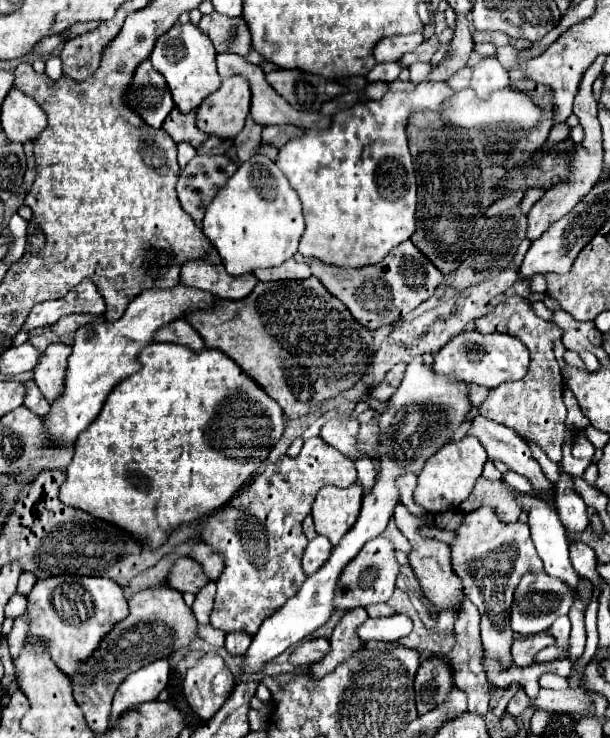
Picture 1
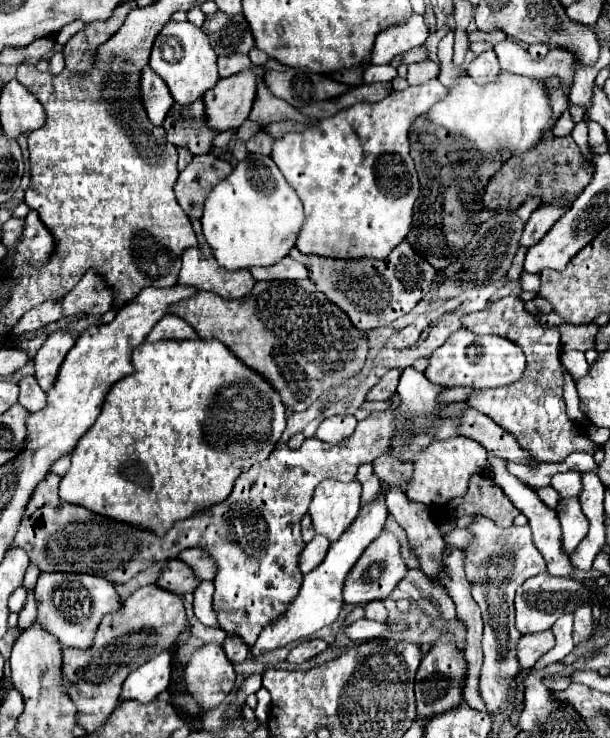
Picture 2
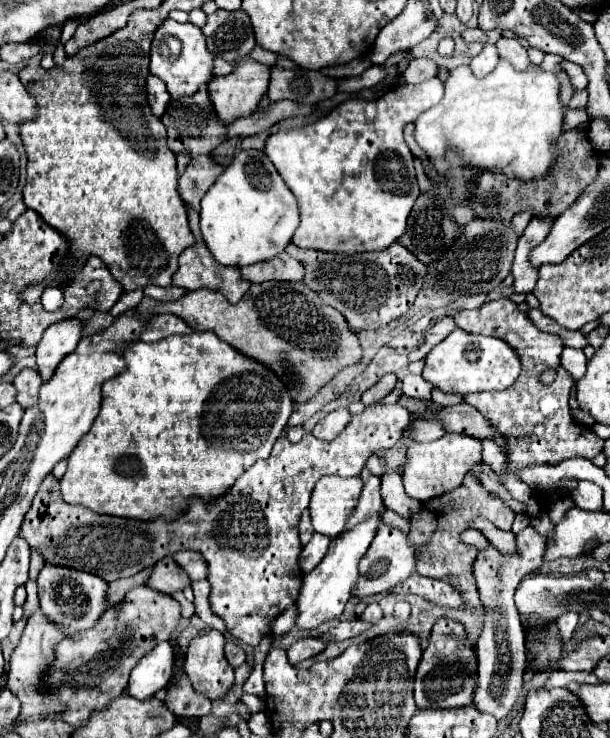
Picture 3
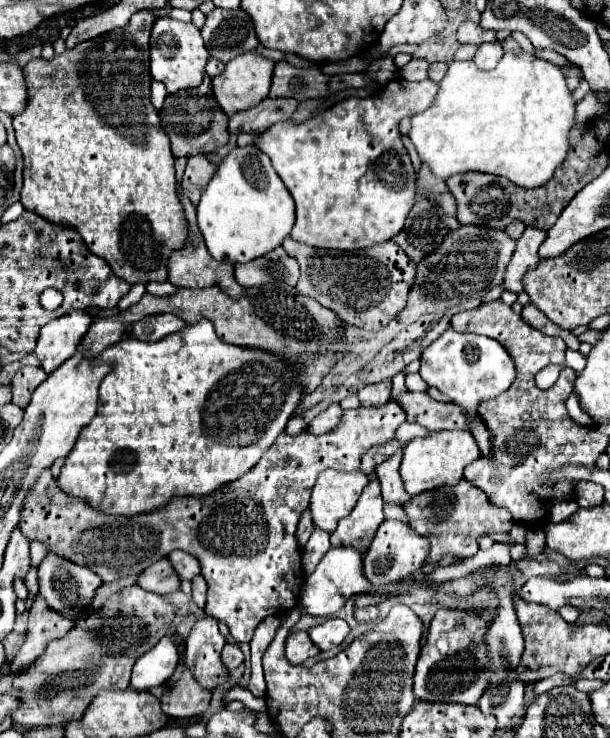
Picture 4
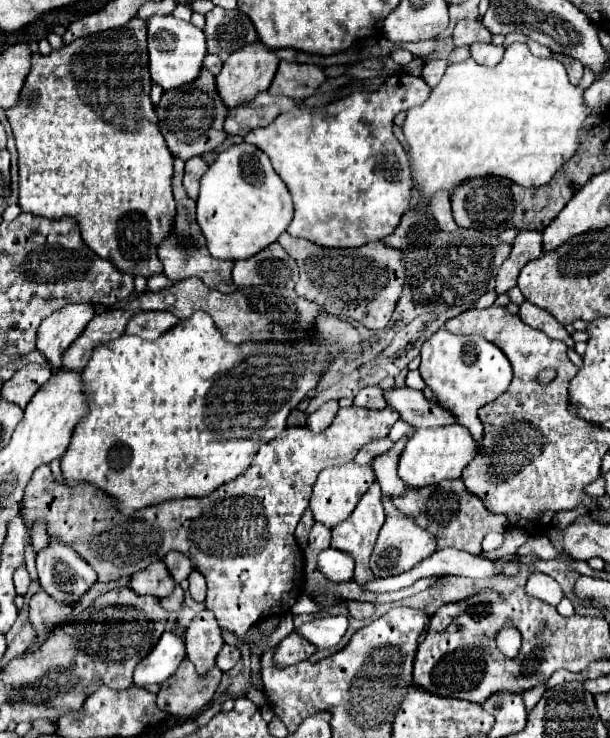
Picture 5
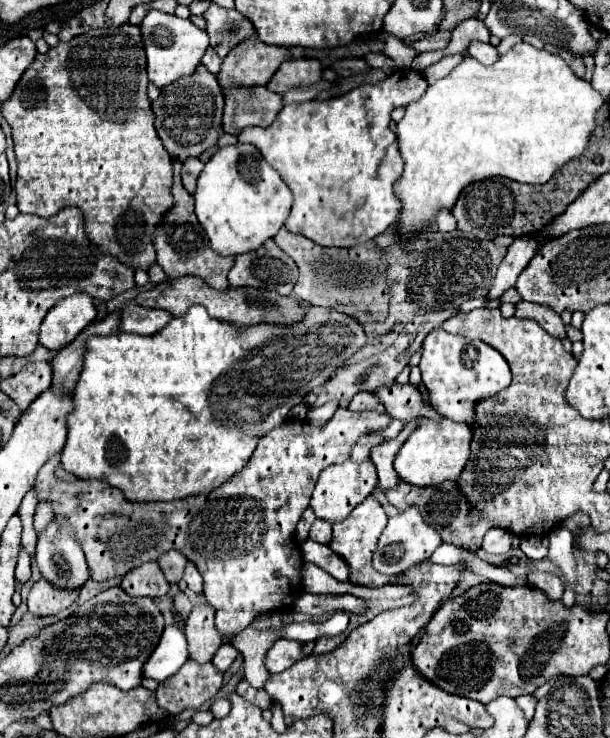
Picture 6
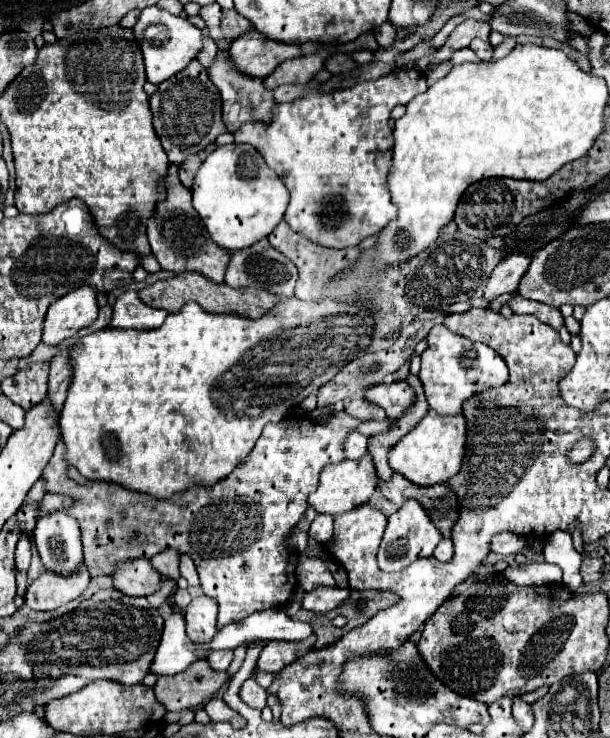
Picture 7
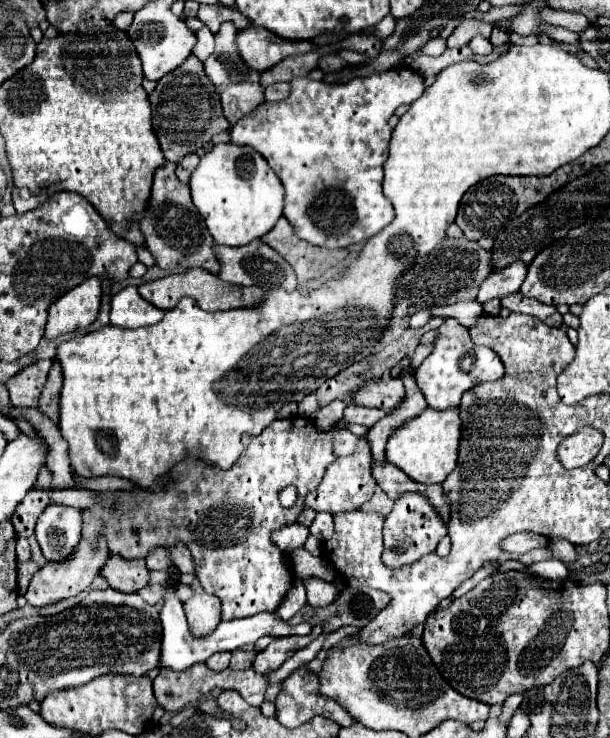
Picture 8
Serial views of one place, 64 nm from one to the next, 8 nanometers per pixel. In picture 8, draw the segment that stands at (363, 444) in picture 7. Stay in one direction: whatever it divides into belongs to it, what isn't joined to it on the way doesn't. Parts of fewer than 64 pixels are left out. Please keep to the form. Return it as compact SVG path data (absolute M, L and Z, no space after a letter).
M350 430L336 432L336 442L334 442L336 456L350 456L350 454L354 454L356 452L356 442L358 442L358 436L352 434Z

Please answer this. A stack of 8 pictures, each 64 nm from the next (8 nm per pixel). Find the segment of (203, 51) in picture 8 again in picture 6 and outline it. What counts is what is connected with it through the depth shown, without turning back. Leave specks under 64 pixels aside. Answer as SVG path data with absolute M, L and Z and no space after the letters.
M208 48L206 54L204 54L204 58L202 58L202 64L204 64L212 74L218 74L218 72L220 72L220 64L222 64L222 60L220 60L218 54L214 52L214 48Z

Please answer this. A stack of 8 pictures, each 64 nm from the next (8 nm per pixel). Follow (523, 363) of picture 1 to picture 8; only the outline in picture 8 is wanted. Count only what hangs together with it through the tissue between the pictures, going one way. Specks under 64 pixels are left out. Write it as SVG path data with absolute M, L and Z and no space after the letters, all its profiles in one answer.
M446 318L442 326L450 326L450 330L440 328L432 352L424 358L424 362L416 370L418 388L422 390L428 406L434 410L458 408L464 392L472 390L482 382L496 382L504 376L504 364L498 358L498 354L486 346L476 346L470 340L468 330L462 324L458 324L458 320Z

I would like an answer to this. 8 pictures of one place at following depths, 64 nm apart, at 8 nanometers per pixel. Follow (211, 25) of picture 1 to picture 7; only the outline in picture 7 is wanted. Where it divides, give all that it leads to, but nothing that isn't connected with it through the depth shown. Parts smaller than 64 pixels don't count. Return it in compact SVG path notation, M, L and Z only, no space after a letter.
M218 4L202 6L200 16L206 22L208 34L216 42L216 46L218 46L220 52L224 52L226 48L230 48L232 40L236 40L238 36L242 36L248 30L252 30L250 20L246 20L244 16L240 16L236 10L224 10Z

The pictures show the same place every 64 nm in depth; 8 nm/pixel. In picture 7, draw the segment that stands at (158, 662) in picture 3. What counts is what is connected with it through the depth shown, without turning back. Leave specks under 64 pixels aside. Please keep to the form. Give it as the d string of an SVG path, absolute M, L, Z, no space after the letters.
M174 608L172 616L164 624L162 640L152 660L150 672L156 676L174 676L184 668L188 668L188 664L192 664L200 656L204 654L200 654L196 644L192 644L186 636L186 624L182 612Z

